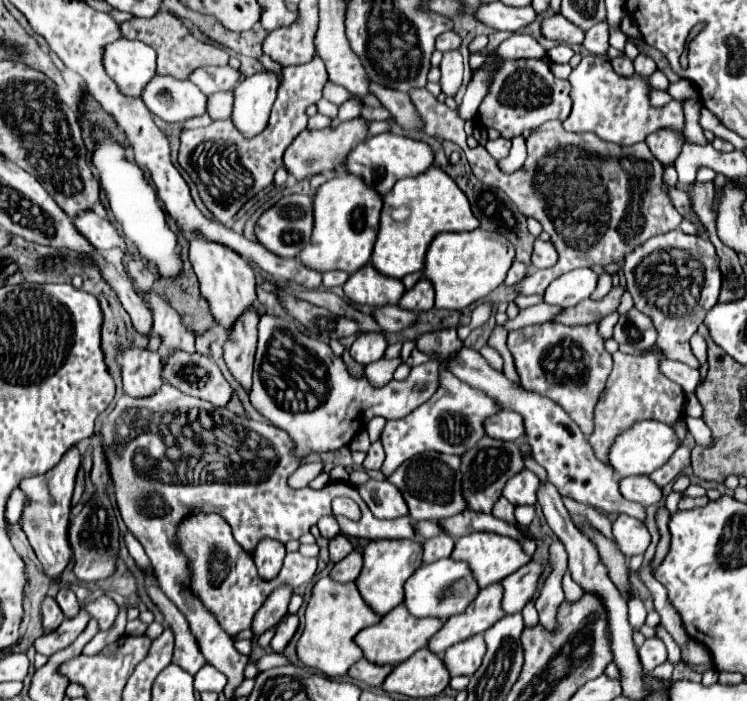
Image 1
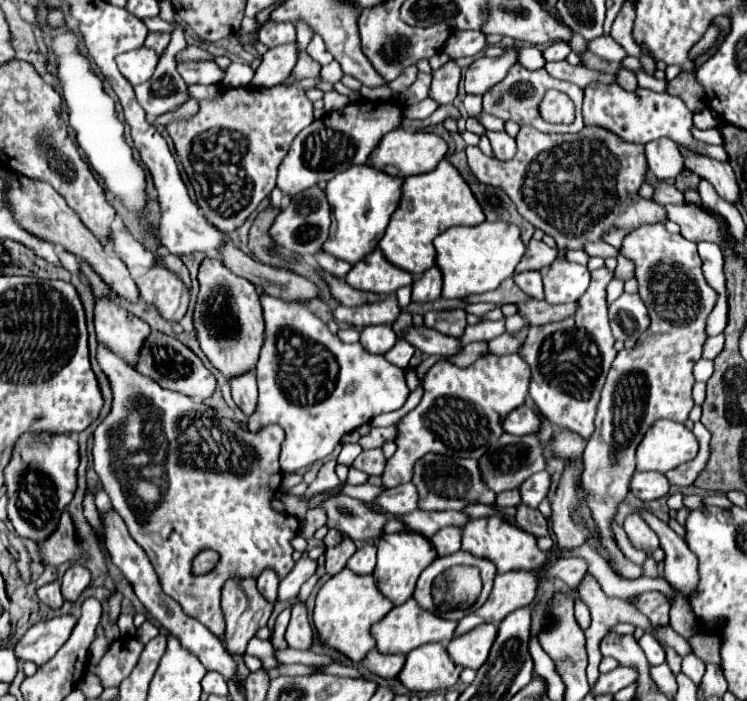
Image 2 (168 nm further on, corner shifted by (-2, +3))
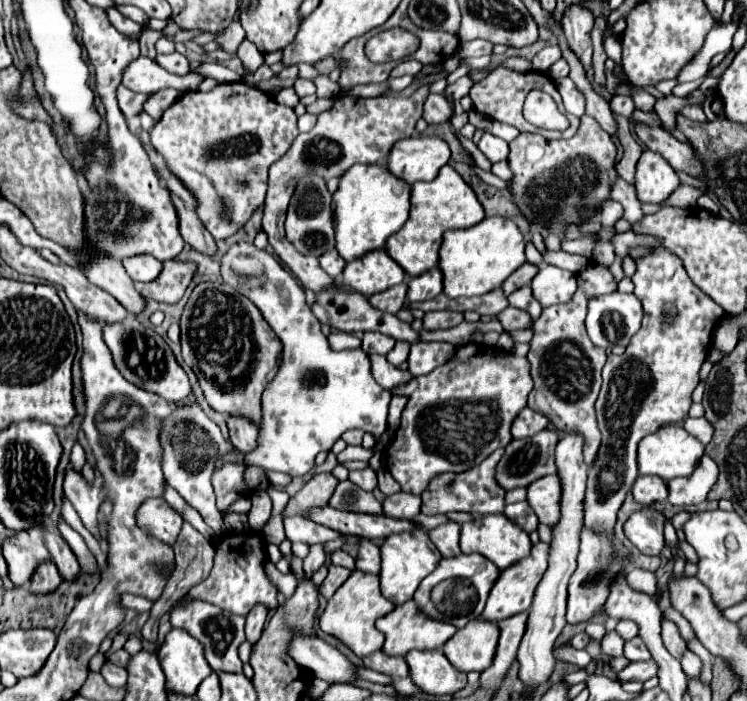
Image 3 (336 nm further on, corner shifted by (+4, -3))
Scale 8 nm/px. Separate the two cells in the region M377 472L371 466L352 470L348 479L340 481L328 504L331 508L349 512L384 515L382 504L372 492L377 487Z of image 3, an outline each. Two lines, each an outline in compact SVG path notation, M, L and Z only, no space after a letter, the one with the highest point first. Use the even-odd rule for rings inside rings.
M371 466L364 468L363 470L352 470L348 474L348 479L350 482L354 483L355 486L360 487L368 492L373 492L377 487L377 472L372 469Z
M346 479L336 486L328 504L338 510L384 515L382 504L374 497L372 492L363 490Z

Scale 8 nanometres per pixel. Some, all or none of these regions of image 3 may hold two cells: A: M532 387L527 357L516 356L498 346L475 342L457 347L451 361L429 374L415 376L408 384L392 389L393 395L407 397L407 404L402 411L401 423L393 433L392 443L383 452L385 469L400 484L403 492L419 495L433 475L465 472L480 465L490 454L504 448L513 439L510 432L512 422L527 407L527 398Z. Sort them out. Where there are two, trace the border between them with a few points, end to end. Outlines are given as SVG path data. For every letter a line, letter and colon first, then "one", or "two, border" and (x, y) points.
A: one

